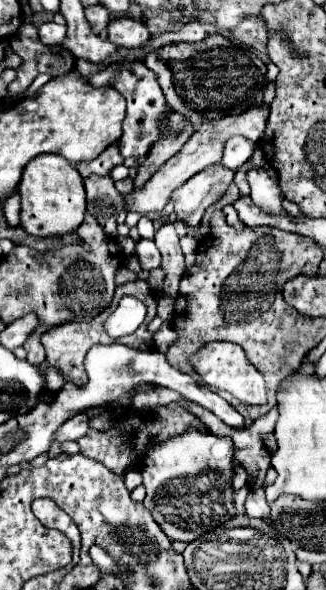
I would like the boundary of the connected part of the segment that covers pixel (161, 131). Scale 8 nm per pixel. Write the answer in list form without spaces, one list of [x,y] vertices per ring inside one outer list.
[[[123,62],[119,72],[111,78],[113,86],[127,100],[127,116],[123,120],[123,134],[119,138],[119,150],[123,158],[143,160],[151,146],[161,138],[177,138],[181,130],[175,130],[167,124],[167,102],[157,82],[155,72],[151,72],[143,62]]]

